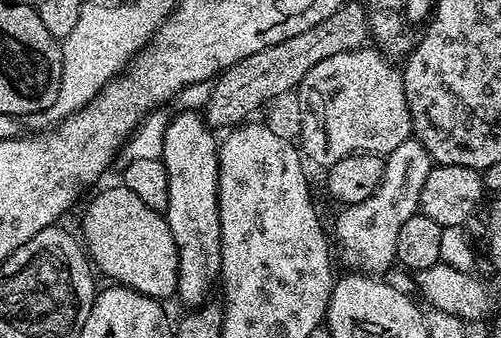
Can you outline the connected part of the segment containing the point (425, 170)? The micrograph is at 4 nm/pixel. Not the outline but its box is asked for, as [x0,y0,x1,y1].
[334,139,432,275]

